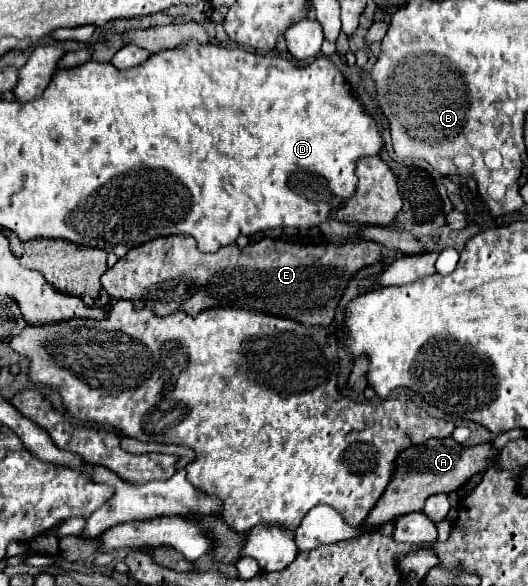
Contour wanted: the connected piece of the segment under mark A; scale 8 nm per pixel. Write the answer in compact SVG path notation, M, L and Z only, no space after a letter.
M433 438L427 444L409 446L405 452L401 452L395 460L395 470L391 476L389 486L361 524L361 528L373 528L383 526L387 522L393 522L397 516L419 512L423 510L423 504L433 494L449 494L463 486L473 474L487 470L487 458L497 458L497 452L491 448L491 444L479 444L465 448L457 444L453 438Z

